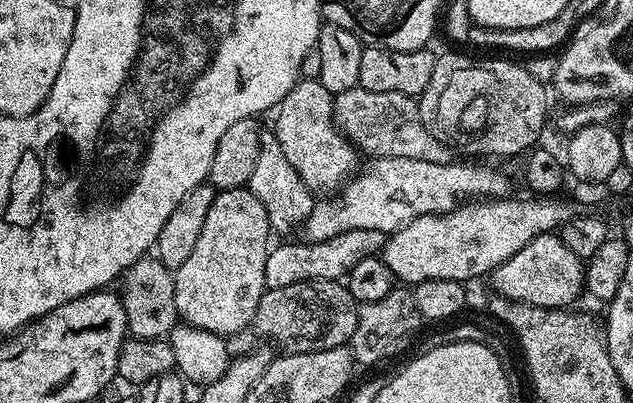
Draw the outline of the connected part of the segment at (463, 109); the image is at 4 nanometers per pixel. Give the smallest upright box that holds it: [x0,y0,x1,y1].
[417,54,549,158]

